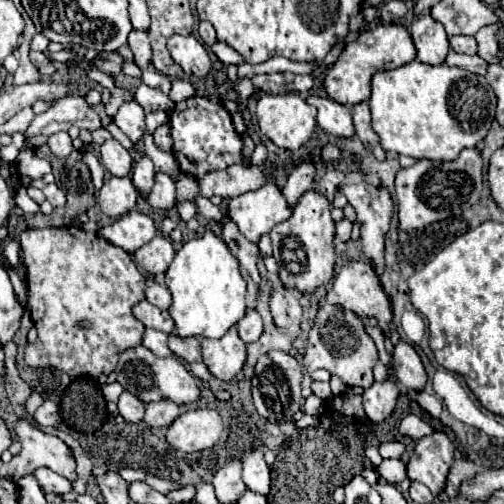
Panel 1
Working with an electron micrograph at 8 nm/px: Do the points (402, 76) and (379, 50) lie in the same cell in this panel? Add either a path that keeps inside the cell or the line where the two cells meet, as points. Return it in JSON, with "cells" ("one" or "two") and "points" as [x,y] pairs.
{"cells":"two","points":[[368,102],[371,96],[371,79],[377,71],[397,69],[397,67],[402,67],[416,60]]}

